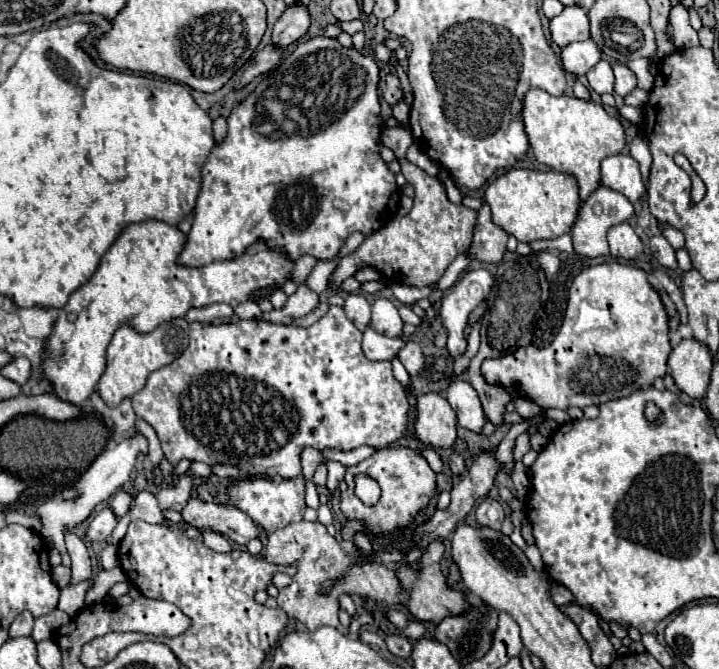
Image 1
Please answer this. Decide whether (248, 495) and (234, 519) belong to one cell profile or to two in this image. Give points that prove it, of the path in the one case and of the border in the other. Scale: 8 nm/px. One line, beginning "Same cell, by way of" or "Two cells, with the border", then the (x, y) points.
Two cells, with the border (232, 505), (239, 508), (244, 514), (247, 514), (261, 532)

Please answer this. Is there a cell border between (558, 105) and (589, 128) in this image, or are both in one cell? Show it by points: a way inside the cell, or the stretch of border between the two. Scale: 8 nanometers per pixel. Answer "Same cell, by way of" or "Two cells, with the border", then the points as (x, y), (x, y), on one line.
Same cell, by way of (554, 110), (562, 117)

